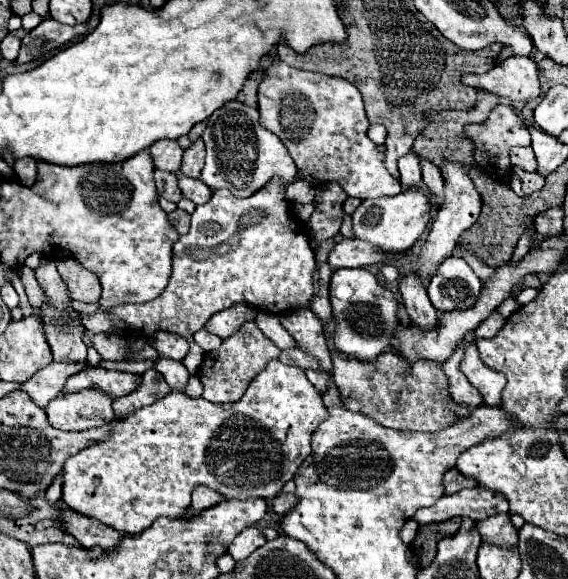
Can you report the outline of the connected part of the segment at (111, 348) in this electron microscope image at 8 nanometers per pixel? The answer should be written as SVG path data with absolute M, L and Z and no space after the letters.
M95 334L91 344L103 360L121 360L127 354L127 340L119 334Z

